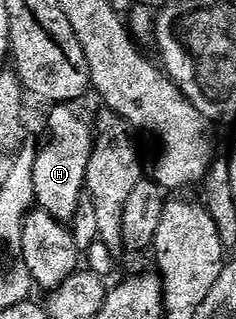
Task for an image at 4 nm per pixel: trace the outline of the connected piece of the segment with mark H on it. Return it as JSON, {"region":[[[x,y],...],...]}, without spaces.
{"region":[[[54,105],[50,111],[50,140],[41,144],[34,162],[34,202],[41,210],[61,221],[73,220],[80,197],[86,189],[88,161],[94,148],[95,132],[70,105]]]}

